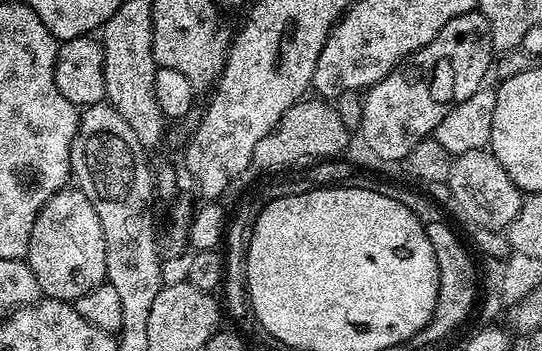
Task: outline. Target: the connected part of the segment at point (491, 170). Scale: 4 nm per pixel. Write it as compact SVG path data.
M487 148L469 150L454 157L445 188L451 191L456 206L467 215L468 225L485 226L485 230L494 232L503 232L511 227L525 199L513 178L509 178L505 166L501 166L501 162L497 162L495 155Z

